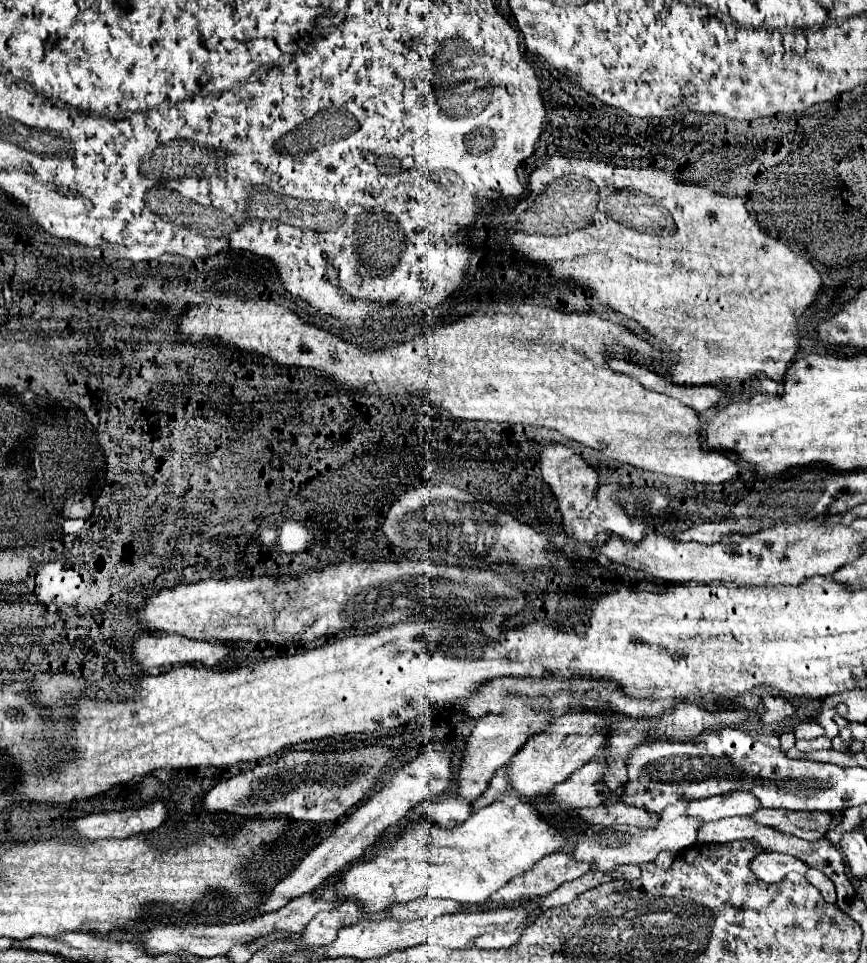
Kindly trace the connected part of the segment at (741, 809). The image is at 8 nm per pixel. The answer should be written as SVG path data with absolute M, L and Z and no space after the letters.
M731 791L725 795L715 795L699 801L691 801L687 807L687 815L701 821L719 821L723 817L733 817L733 815L753 815L759 811L761 803L753 793L747 791Z

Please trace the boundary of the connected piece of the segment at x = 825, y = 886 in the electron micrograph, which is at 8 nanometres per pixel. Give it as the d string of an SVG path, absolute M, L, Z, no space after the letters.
M809 869L805 873L805 877L807 877L807 881L813 887L817 887L821 891L821 895L823 895L823 899L827 903L835 903L835 885L833 885L833 881L825 873L821 873L819 869Z

